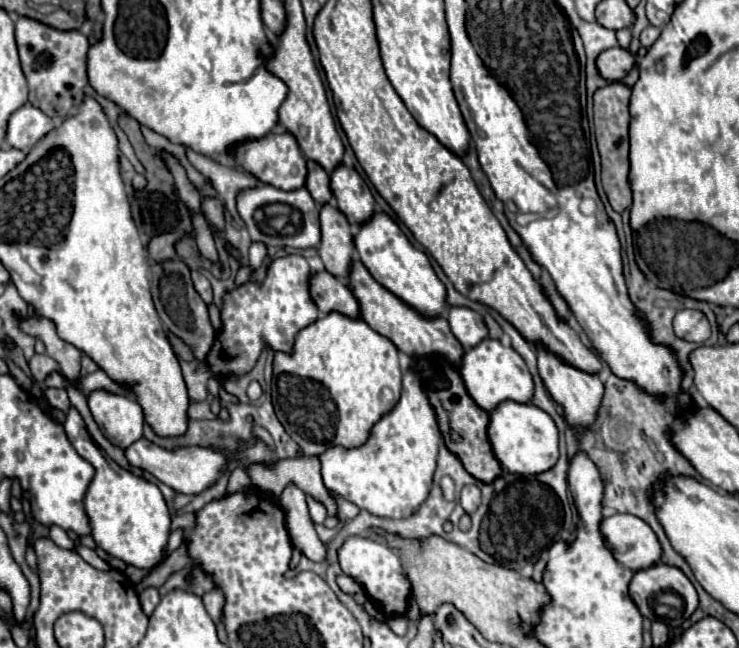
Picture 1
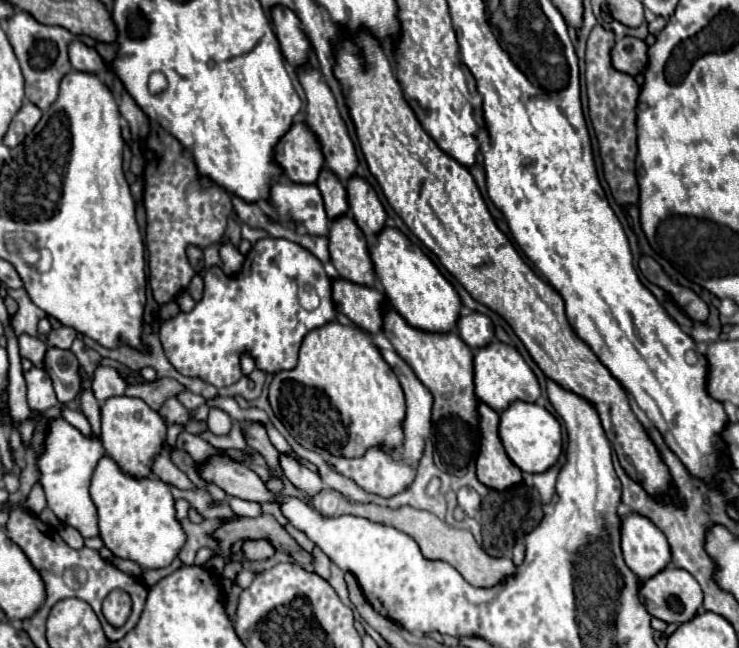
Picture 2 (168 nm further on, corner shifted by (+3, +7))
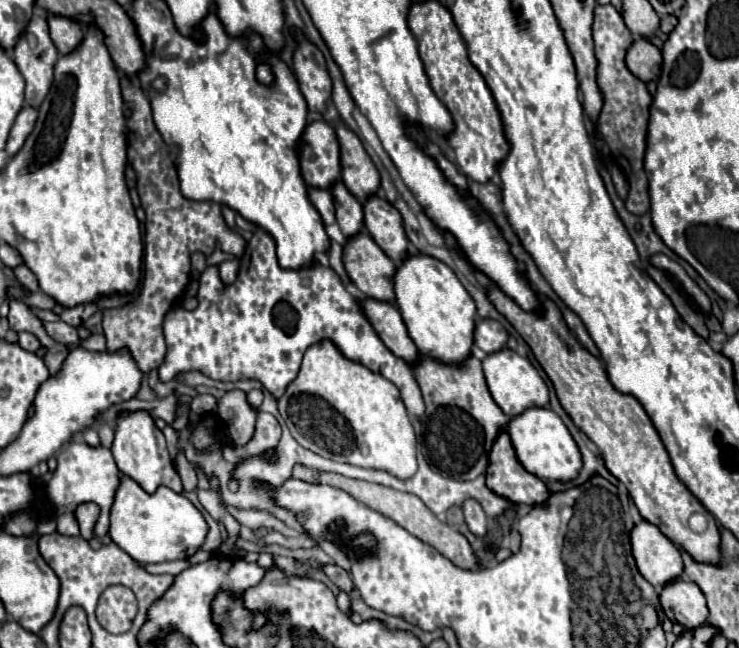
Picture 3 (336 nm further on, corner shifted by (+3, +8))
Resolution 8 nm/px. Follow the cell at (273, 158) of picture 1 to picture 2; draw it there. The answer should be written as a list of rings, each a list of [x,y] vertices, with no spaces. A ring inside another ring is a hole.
[[[294,123],[278,141],[274,161],[294,183],[314,183],[324,165],[320,145],[304,123]]]

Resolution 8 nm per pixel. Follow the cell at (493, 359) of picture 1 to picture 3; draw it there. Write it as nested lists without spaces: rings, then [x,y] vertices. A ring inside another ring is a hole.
[[[504,348],[500,352],[490,354],[482,362],[482,366],[484,366],[484,376],[486,376],[492,398],[508,416],[518,416],[526,408],[532,408],[532,406],[548,406],[548,402],[550,402],[548,386],[542,380],[542,376],[538,374],[538,370],[530,364],[528,358],[522,358],[516,352]]]

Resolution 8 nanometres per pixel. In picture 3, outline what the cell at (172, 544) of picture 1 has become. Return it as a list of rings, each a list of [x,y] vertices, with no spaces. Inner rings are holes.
[[[148,412],[124,414],[122,418],[118,418],[112,454],[114,454],[114,460],[118,464],[118,470],[124,476],[136,480],[148,494],[156,492],[158,486],[168,486],[174,492],[182,492],[182,482],[180,482],[180,476],[176,472],[176,466],[172,464],[172,458],[166,450],[164,434],[154,426],[152,416]]]

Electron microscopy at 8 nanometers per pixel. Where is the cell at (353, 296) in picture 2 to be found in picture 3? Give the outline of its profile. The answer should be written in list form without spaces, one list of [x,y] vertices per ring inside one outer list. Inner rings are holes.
[[[364,300],[362,310],[372,322],[374,330],[382,338],[382,342],[392,350],[394,356],[400,356],[404,362],[414,366],[420,358],[416,344],[408,336],[406,324],[398,312],[396,306],[390,302],[380,302],[380,300]]]

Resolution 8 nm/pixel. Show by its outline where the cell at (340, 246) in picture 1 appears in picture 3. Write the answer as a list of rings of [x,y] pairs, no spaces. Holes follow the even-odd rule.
[[[360,232],[348,238],[344,248],[344,264],[352,282],[374,300],[394,302],[394,274],[396,264],[380,250],[380,246]]]

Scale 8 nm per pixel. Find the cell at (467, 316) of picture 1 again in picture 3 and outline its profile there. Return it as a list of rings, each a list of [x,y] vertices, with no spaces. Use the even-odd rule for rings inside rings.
[[[478,320],[476,330],[474,330],[474,344],[478,348],[482,348],[486,354],[498,352],[504,348],[504,344],[508,342],[508,332],[504,330],[504,326],[496,320]]]

